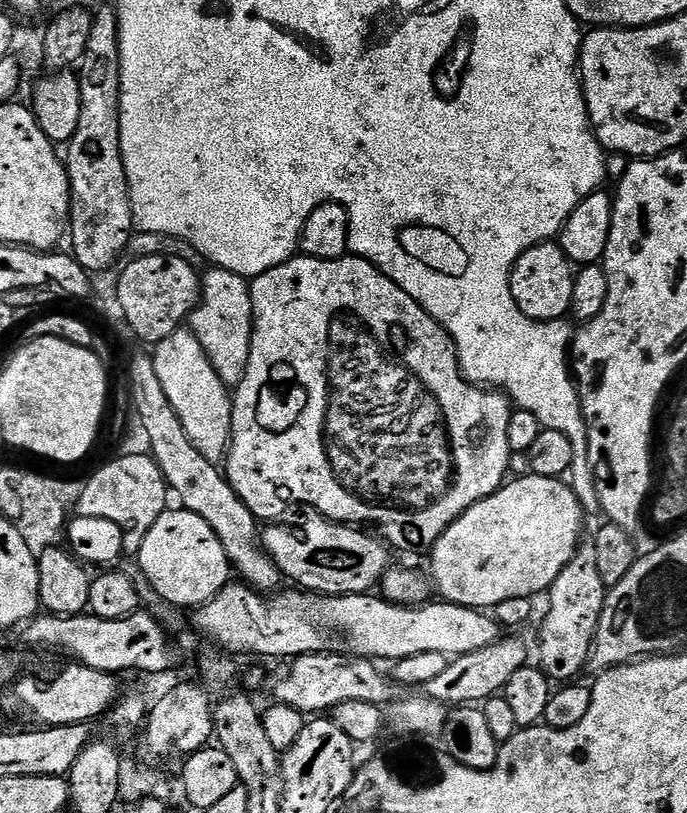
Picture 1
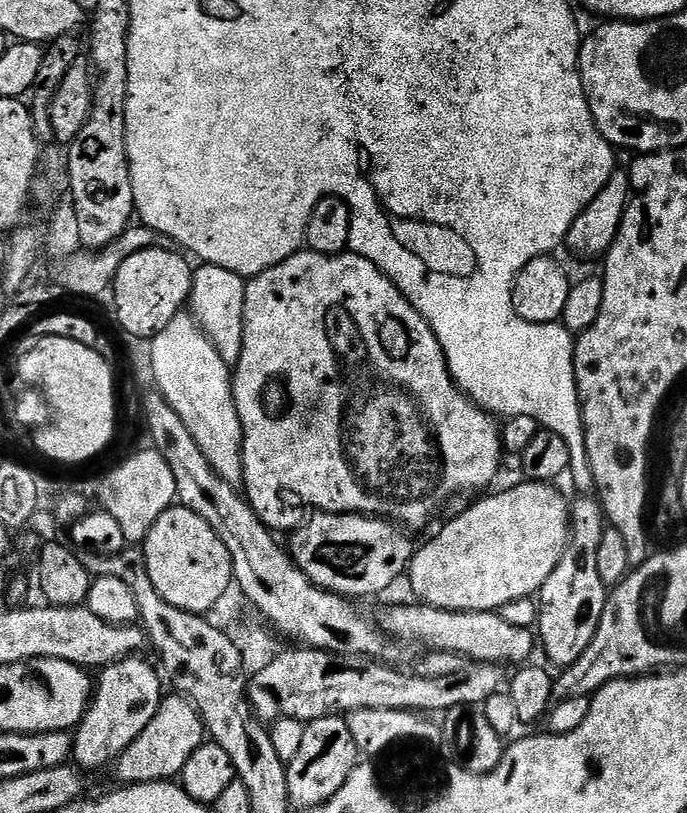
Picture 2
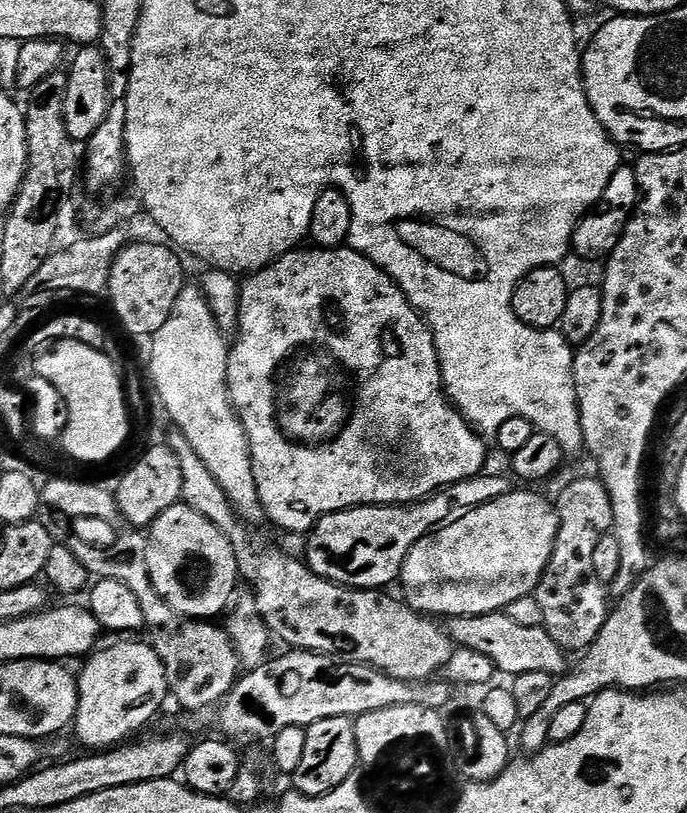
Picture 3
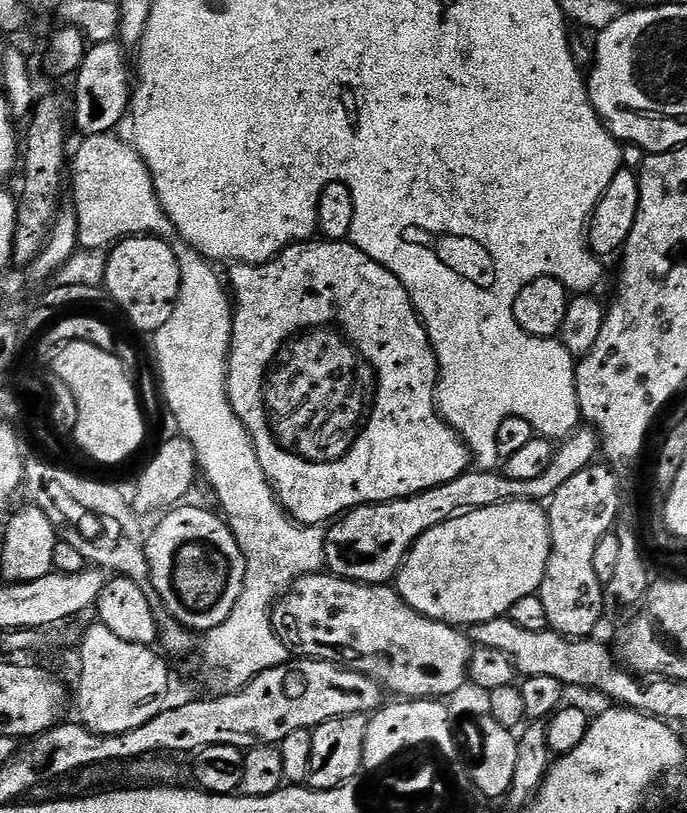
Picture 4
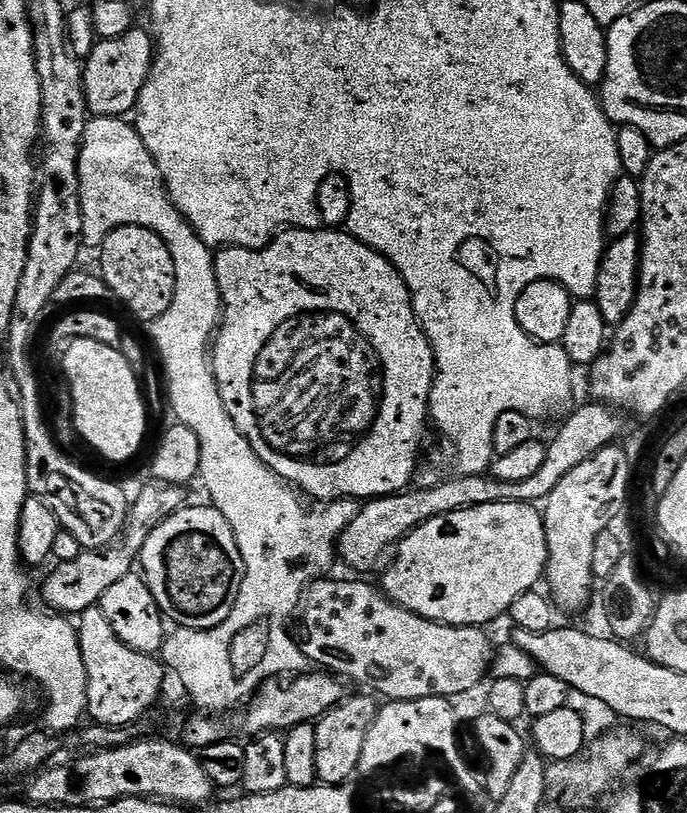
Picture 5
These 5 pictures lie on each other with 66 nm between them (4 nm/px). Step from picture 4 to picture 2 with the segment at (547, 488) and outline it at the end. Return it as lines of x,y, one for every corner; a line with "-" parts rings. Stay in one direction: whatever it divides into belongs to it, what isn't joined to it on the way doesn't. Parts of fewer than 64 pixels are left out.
323,510
309,516
312,517
291,533
292,541
286,544
286,548
302,574
319,588
349,598
376,596
407,573
414,544
403,536
405,533
393,521
378,516

